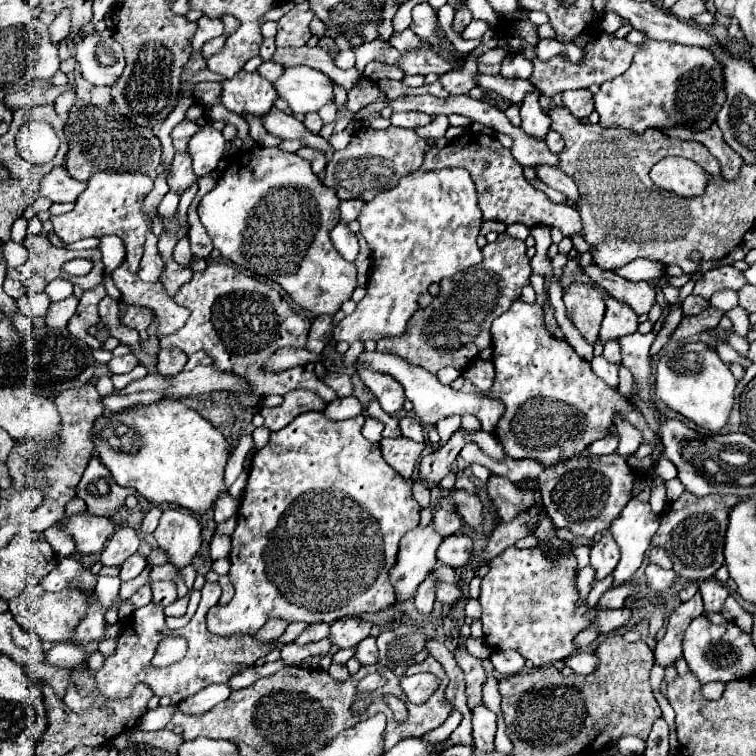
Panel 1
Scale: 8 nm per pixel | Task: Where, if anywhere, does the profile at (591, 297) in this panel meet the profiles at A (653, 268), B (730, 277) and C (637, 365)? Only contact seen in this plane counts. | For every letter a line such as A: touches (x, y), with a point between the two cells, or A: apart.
A: apart
B: apart
C: apart

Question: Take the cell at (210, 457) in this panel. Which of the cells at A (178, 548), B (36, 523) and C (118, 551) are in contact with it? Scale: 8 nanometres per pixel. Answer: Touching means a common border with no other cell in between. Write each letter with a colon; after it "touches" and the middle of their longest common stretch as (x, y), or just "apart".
A: touches (179, 507)
B: touches (92, 432)
C: apart

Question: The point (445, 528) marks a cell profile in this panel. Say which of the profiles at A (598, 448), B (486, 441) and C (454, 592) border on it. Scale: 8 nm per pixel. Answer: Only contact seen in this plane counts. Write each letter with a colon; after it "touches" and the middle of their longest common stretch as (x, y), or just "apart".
A: apart
B: apart
C: apart

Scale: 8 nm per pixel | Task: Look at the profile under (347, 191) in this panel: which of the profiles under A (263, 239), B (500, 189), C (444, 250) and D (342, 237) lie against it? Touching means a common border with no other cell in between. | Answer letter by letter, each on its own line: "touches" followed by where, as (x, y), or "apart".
A: touches (333, 189)
B: touches (425, 156)
C: touches (393, 186)
D: apart

